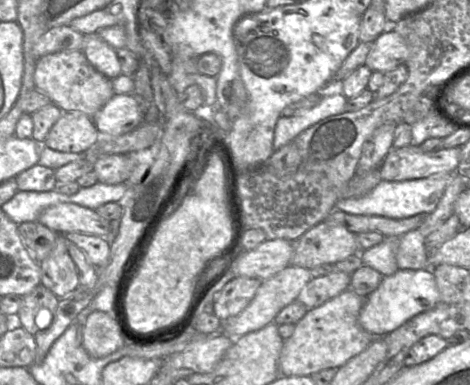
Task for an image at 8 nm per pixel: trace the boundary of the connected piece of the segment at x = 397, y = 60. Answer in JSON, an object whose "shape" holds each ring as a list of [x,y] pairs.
{"shape":[[[388,27],[371,44],[365,65],[373,72],[387,72],[405,64],[409,48],[402,36]]]}

